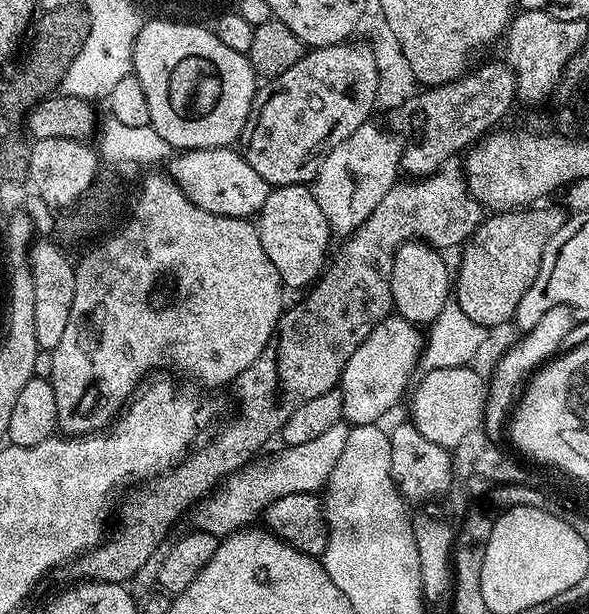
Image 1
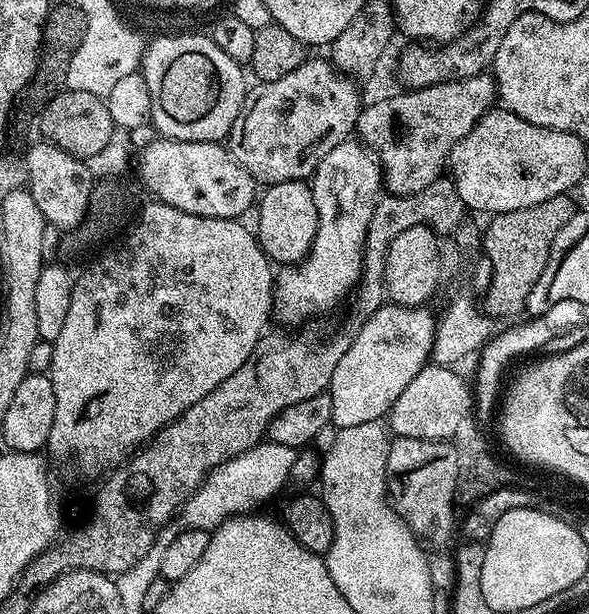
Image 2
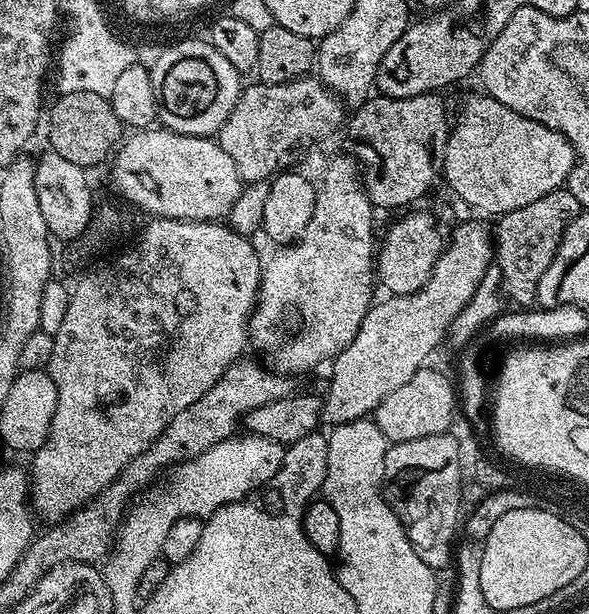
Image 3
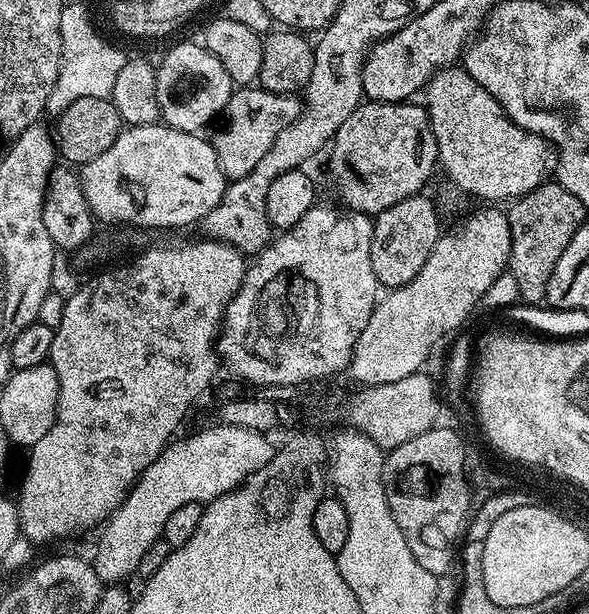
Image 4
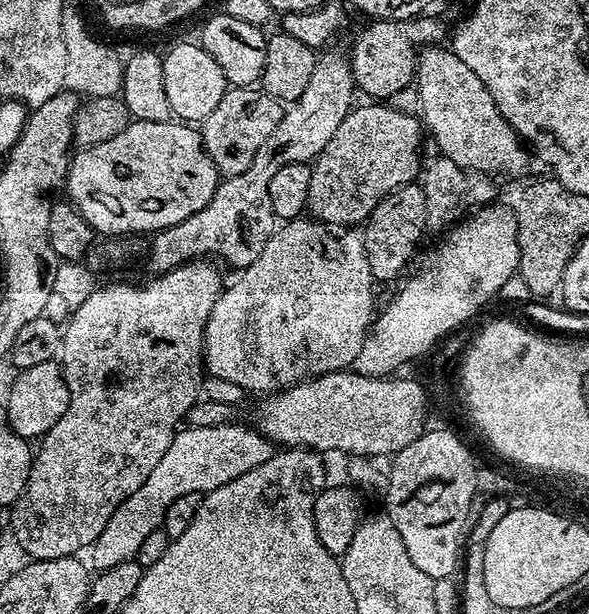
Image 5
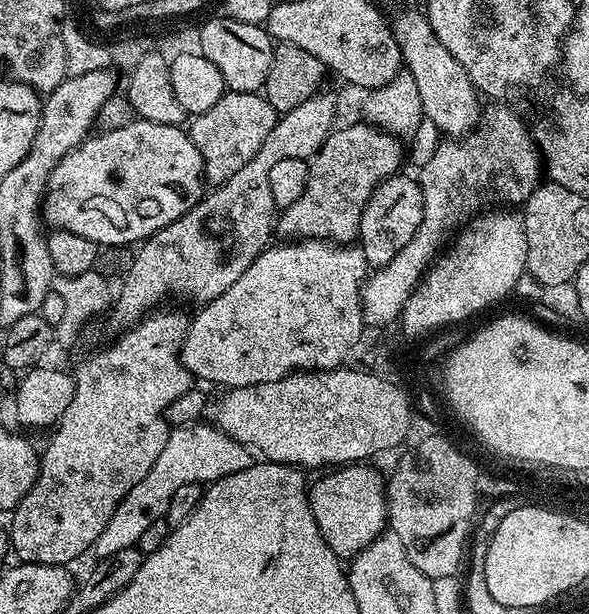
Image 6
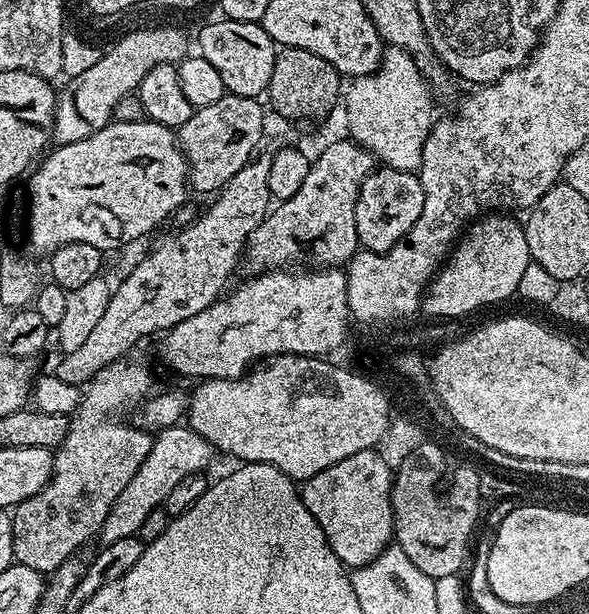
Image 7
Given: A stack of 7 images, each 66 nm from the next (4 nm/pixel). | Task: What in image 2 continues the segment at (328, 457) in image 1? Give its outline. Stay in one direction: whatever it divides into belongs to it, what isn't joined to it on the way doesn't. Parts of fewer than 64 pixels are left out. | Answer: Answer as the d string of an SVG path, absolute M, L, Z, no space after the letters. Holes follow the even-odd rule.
M271 442L255 444L250 450L222 462L209 472L200 488L180 509L178 524L181 529L193 528L211 533L233 516L255 513L271 496L276 496L290 480L296 464L297 449Z

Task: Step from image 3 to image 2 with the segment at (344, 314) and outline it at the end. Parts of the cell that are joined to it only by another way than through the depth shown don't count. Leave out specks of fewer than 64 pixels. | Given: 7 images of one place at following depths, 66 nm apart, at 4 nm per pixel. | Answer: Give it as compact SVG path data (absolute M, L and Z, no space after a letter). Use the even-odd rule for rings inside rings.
M356 138L344 140L330 154L318 162L316 172L310 178L310 187L314 194L314 206L318 206L318 230L308 255L295 266L288 266L274 280L274 316L284 326L300 324L311 316L320 316L323 312L332 312L340 303L353 295L354 289L364 275L364 243L366 230L370 226L370 214L374 214L376 201L382 195L382 169L376 153L367 144Z

